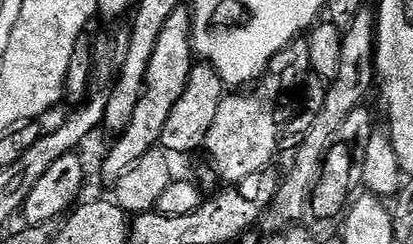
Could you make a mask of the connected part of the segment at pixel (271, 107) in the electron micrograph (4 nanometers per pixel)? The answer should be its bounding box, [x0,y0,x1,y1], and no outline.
[204,37,310,185]

